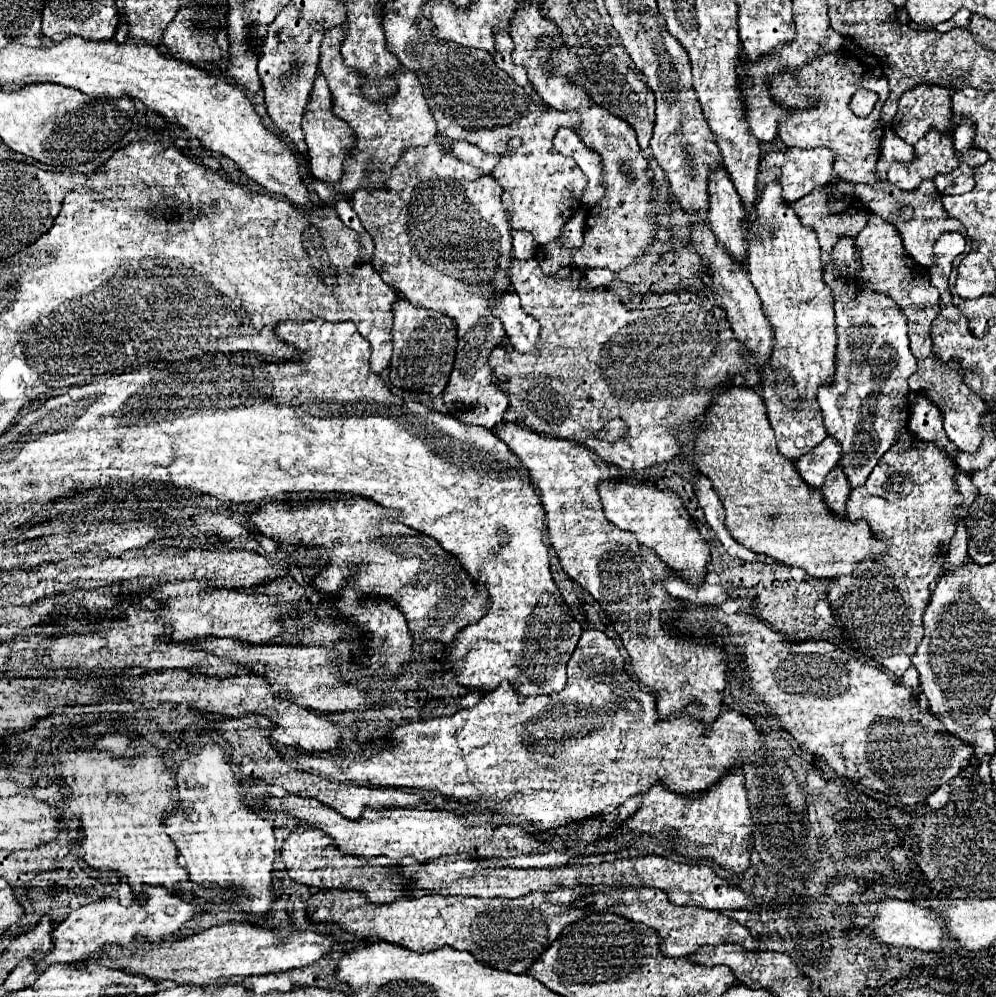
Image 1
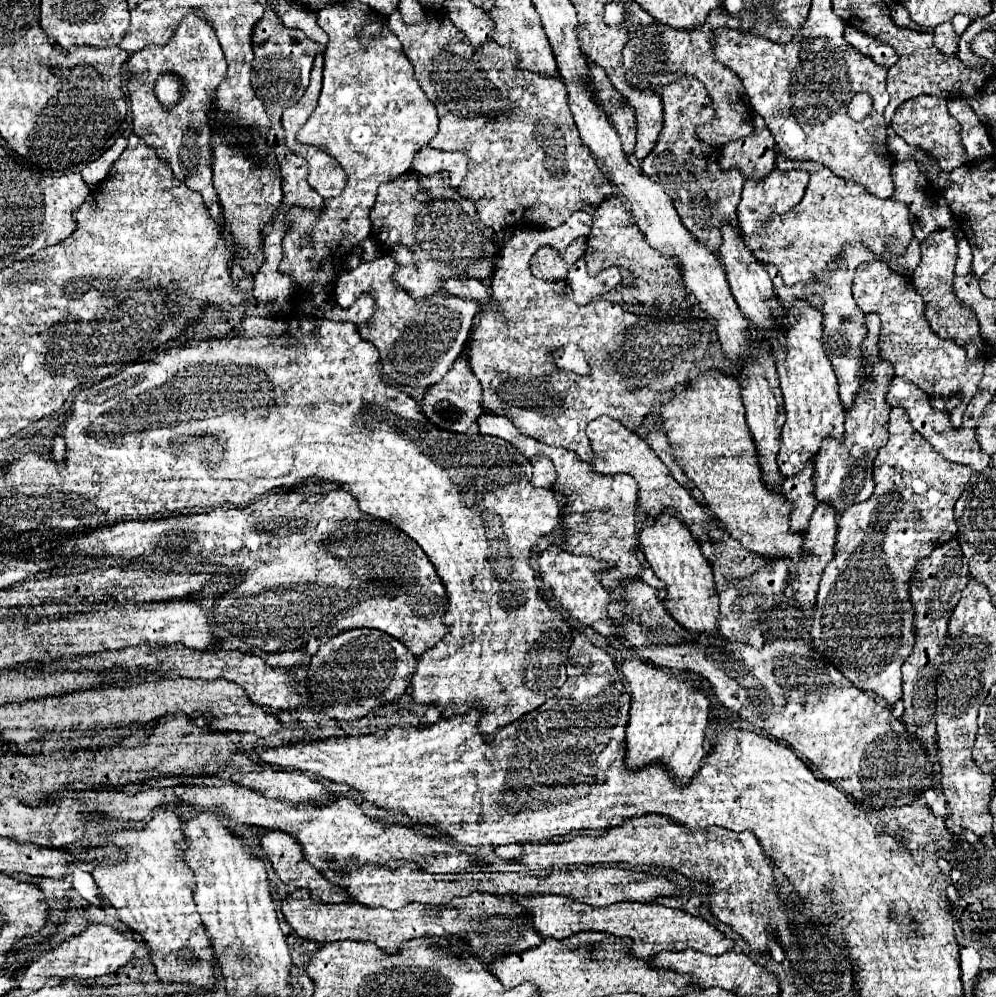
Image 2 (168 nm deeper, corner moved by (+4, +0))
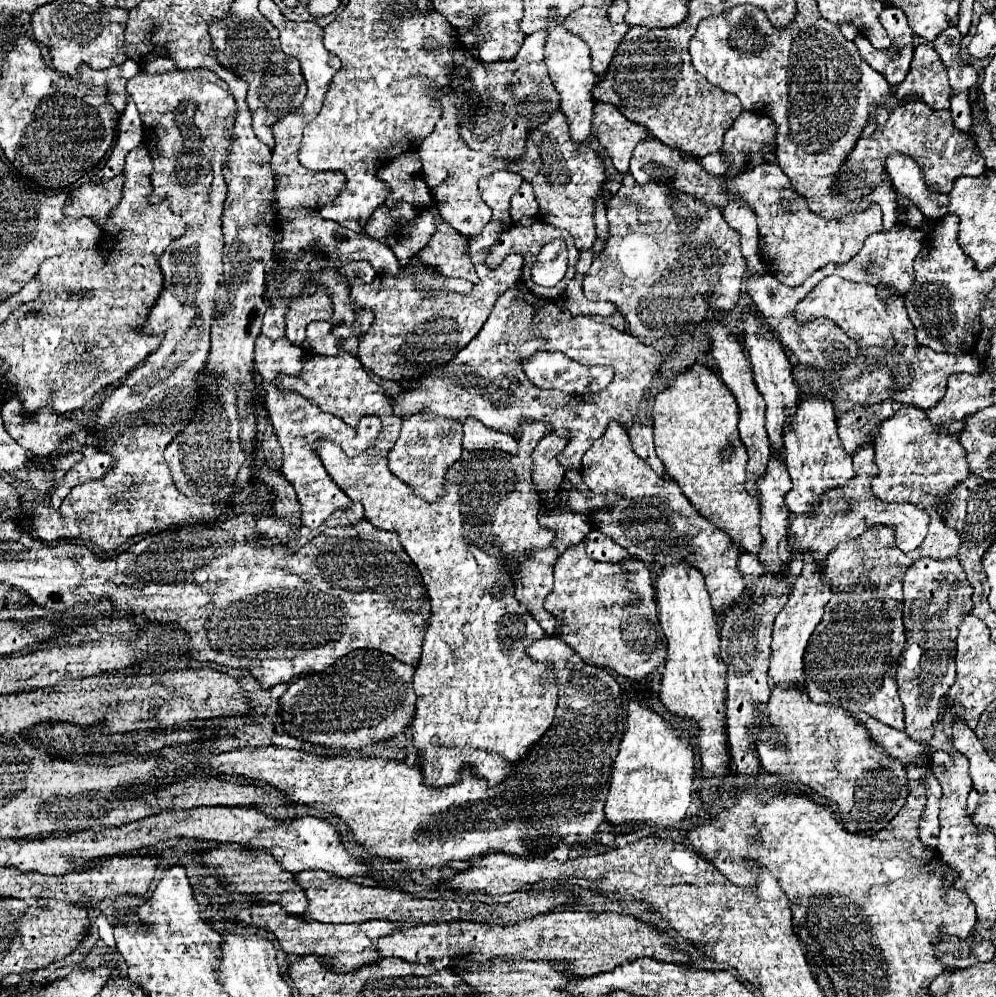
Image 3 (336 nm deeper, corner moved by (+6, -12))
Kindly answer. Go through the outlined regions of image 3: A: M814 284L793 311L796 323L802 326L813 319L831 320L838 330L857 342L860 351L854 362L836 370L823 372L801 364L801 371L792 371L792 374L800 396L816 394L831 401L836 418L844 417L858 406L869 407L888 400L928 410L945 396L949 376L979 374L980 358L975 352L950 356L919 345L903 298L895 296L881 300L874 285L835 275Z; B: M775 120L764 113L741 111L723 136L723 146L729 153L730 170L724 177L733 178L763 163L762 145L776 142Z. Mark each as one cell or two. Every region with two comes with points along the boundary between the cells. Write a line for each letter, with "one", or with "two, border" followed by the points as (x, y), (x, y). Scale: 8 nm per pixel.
A: one
B: one

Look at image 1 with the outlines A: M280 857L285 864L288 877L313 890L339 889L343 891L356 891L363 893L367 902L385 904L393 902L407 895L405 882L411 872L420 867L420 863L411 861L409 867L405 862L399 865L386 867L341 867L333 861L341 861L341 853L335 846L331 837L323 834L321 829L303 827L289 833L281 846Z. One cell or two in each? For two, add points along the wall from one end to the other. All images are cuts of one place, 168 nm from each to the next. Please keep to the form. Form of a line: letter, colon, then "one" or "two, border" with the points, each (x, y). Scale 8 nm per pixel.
A: one

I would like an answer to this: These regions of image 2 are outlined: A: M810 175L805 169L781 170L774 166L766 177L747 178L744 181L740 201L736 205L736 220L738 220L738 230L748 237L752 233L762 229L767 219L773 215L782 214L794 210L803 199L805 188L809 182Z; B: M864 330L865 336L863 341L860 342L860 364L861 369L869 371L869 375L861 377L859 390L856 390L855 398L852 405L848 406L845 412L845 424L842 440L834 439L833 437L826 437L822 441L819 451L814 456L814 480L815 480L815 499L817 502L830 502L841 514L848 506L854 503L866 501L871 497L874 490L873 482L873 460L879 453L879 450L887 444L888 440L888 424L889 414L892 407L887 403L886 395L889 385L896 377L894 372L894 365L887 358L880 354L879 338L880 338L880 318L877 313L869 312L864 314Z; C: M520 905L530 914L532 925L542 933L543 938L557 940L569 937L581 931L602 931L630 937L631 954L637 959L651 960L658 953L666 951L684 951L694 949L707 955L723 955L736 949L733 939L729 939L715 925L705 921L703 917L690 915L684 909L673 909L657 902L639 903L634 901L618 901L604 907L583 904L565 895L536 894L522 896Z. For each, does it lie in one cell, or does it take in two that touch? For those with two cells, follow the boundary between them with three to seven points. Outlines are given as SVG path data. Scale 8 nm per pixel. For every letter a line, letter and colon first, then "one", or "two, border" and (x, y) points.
A: one
B: one
C: one

